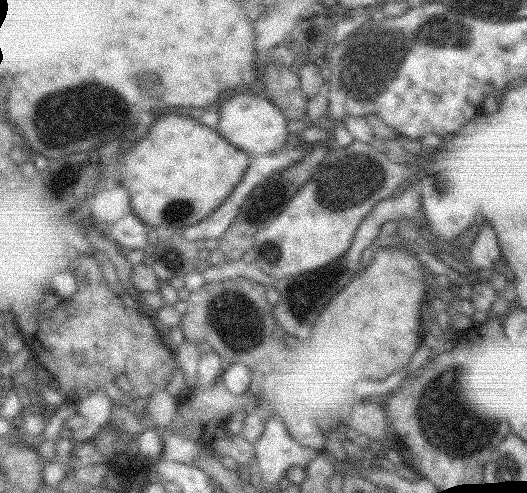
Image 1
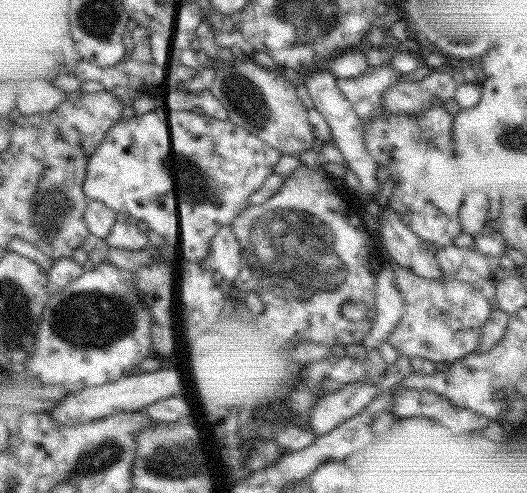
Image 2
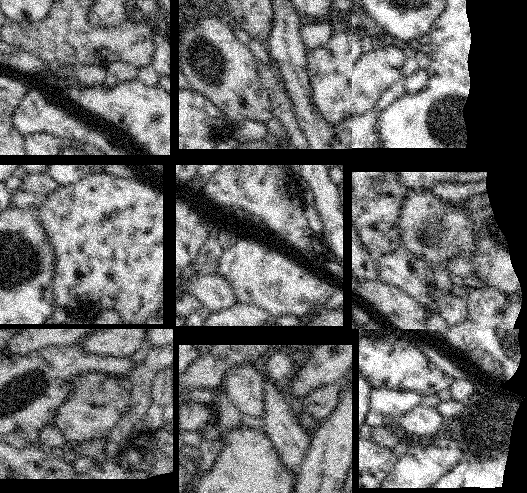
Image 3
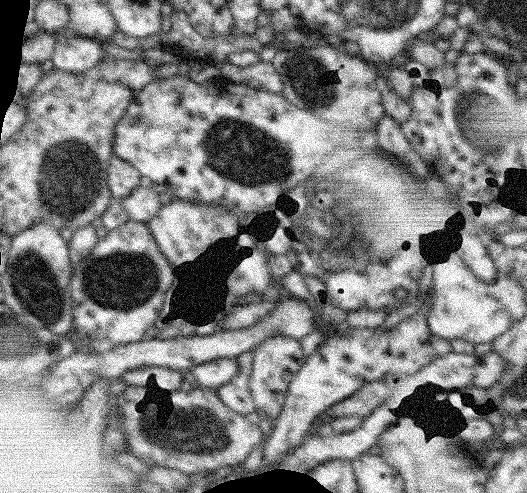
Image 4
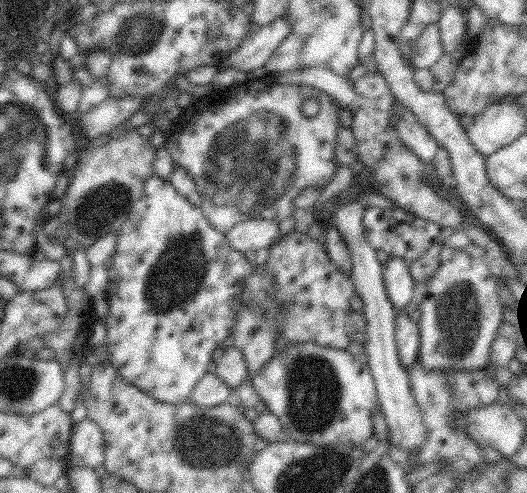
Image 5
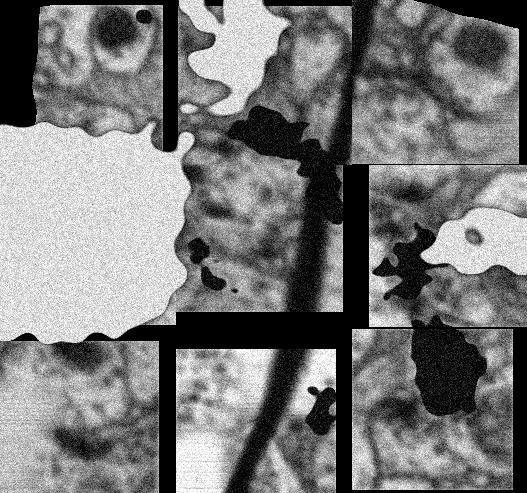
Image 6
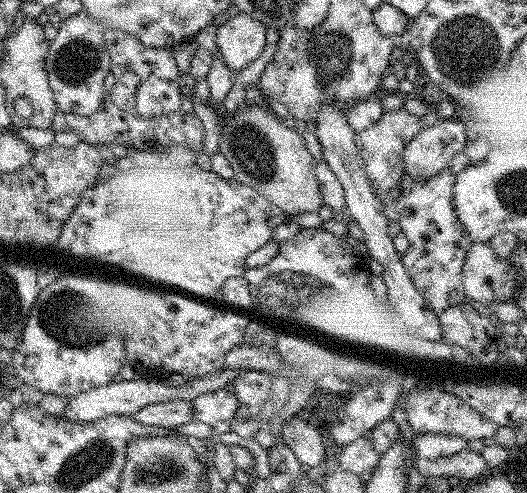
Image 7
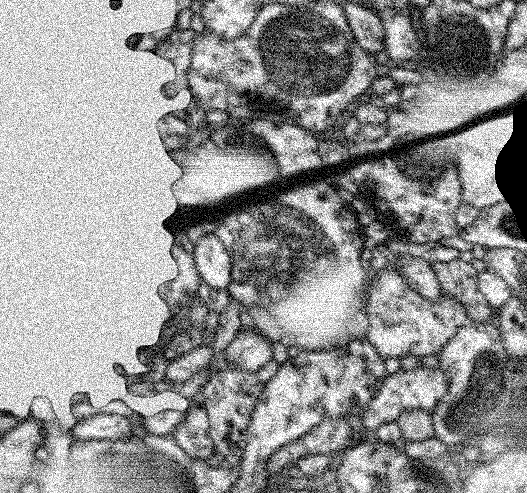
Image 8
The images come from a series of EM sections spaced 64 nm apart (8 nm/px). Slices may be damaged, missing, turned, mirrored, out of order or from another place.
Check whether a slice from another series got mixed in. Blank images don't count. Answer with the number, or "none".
1

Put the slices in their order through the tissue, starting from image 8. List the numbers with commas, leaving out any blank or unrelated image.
8, 4, 5, 2, 7, 3, 6

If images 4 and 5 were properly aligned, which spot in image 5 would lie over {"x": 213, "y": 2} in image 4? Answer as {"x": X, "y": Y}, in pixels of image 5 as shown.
{"x": 30, "y": 304}

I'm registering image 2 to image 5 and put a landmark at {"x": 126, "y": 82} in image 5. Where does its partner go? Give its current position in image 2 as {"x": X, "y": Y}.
{"x": 372, "y": 126}

